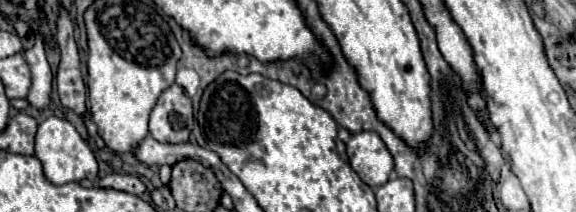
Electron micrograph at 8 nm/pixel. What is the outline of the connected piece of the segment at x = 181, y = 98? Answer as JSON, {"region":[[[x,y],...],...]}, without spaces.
{"region":[[[177,83],[165,89],[151,111],[149,133],[159,143],[185,143],[193,127],[191,97]]]}

